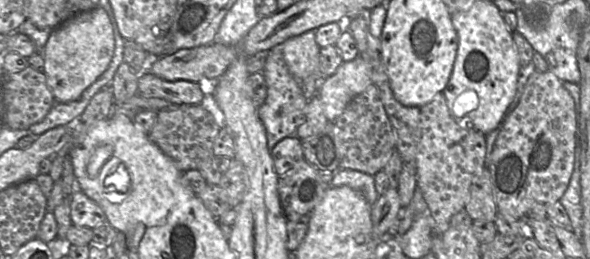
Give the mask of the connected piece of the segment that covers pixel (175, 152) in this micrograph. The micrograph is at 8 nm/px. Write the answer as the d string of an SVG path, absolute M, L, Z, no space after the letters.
M200 102L158 111L148 139L174 162L178 170L184 172L197 169L203 159L213 157L212 147L219 130L220 126L213 115L203 108Z

